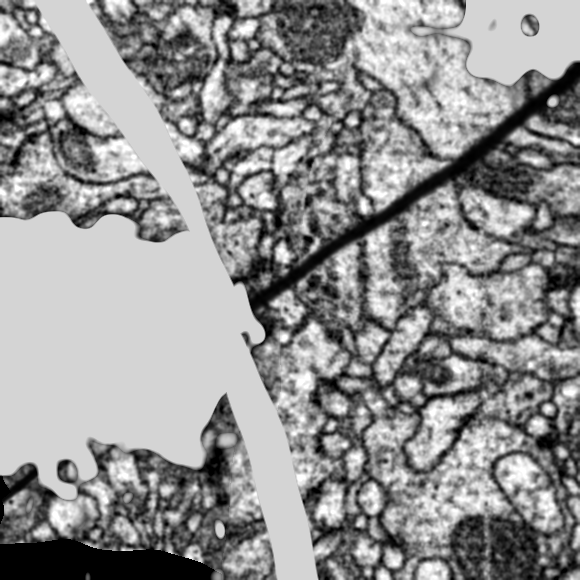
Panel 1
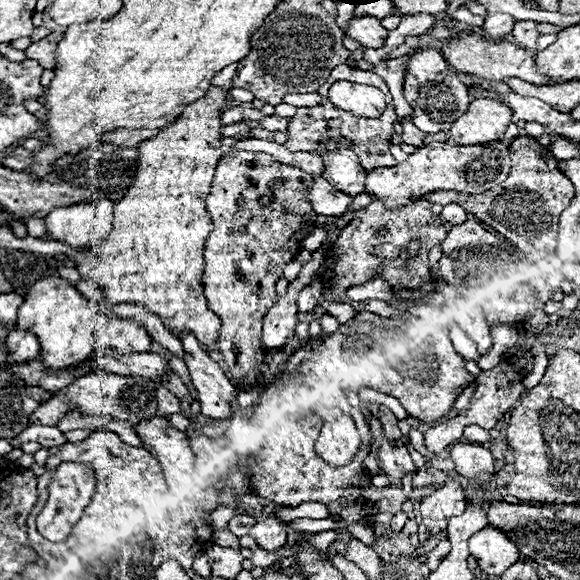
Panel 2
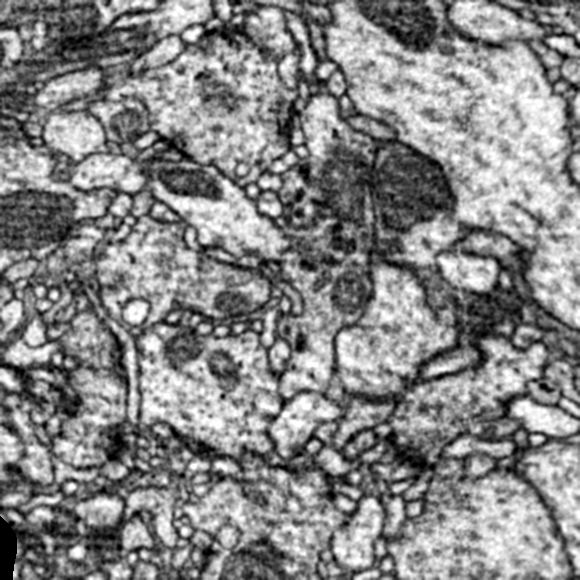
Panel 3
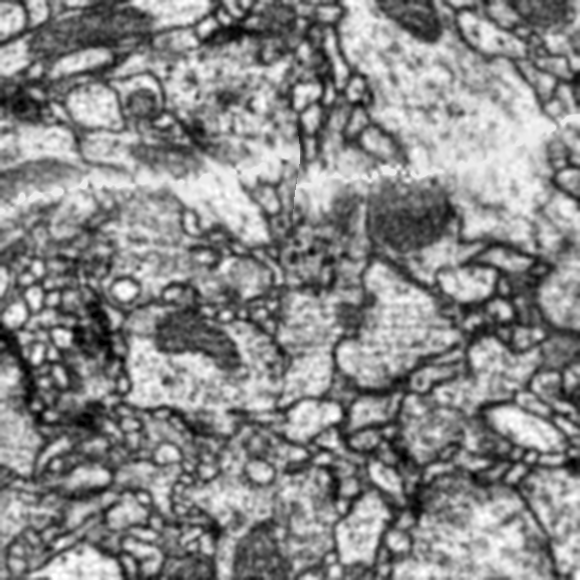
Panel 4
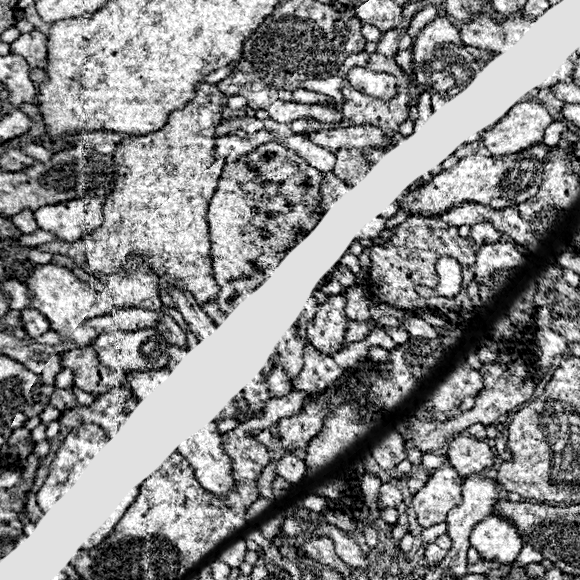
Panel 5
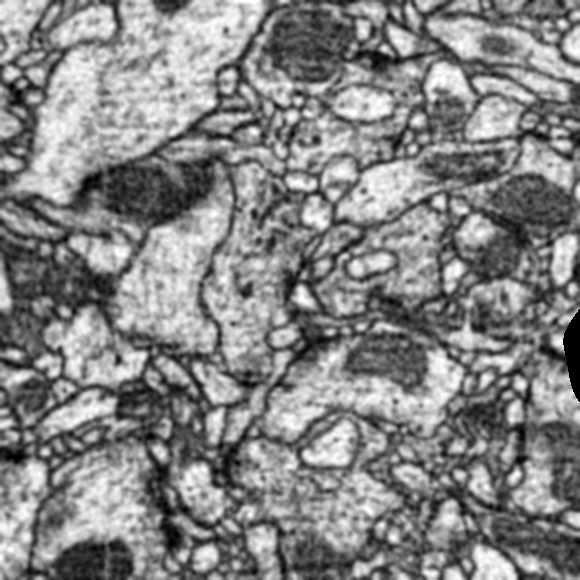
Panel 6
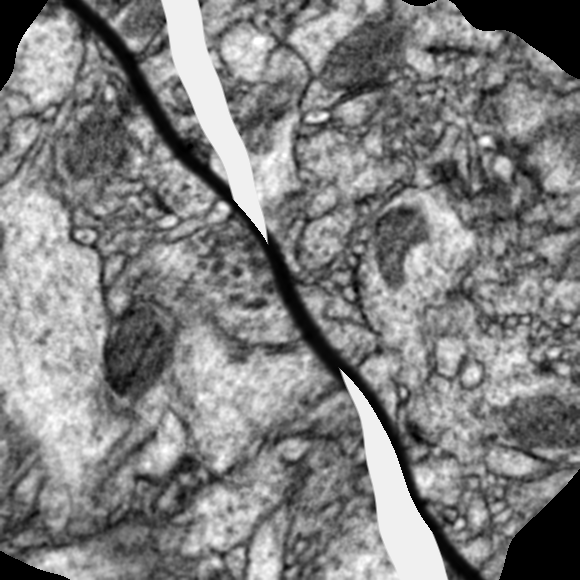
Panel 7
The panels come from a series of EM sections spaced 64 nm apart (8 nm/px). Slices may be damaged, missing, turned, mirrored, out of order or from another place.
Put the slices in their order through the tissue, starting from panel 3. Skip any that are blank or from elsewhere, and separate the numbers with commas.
3, 4, 7, 6, 2, 5, 1

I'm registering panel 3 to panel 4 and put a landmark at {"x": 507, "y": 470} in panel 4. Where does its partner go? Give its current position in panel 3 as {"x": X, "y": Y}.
{"x": 513, "y": 451}

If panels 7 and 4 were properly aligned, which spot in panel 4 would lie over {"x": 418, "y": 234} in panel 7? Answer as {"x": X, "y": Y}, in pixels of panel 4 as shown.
{"x": 171, "y": 351}

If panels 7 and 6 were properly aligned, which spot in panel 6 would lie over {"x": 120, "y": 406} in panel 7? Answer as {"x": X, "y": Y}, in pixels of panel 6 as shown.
{"x": 101, "y": 198}

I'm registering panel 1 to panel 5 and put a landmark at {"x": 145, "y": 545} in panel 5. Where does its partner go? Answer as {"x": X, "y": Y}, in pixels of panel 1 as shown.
{"x": 489, "y": 534}

